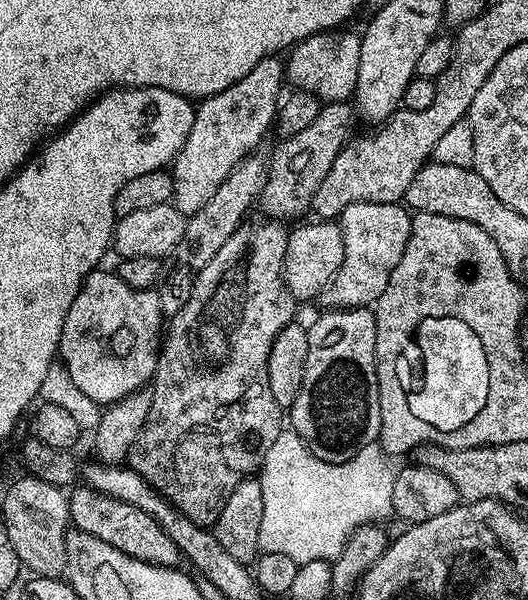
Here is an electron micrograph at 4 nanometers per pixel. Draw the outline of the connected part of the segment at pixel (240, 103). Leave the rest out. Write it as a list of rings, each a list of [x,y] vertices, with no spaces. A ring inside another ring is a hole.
[[[273,57],[258,61],[242,81],[230,85],[230,89],[222,89],[222,93],[209,95],[195,108],[196,116],[194,125],[190,129],[190,137],[182,145],[182,149],[176,154],[176,158],[170,167],[170,174],[174,181],[174,193],[172,194],[172,203],[185,217],[190,217],[198,213],[210,197],[218,190],[218,185],[230,177],[232,170],[243,161],[248,155],[257,150],[256,147],[264,139],[267,131],[273,130],[276,122],[276,108],[280,105],[282,90],[280,91],[280,82],[283,84],[286,79],[286,63],[283,58]]]

